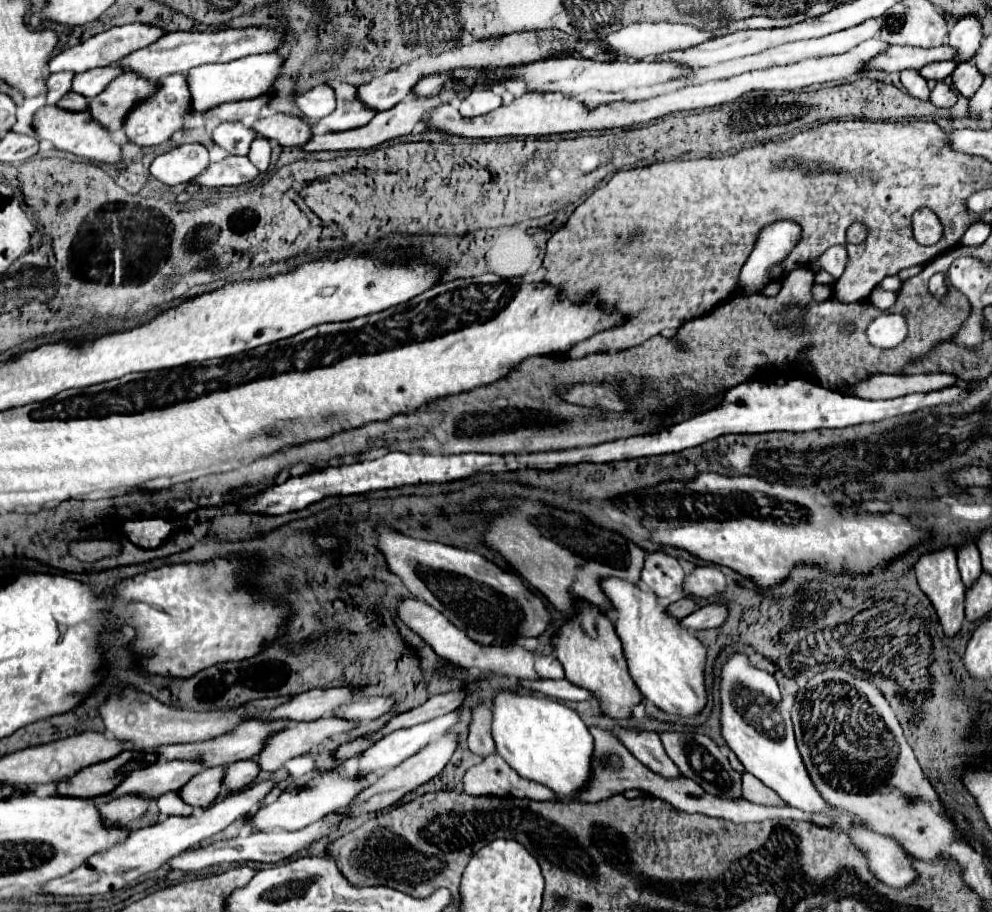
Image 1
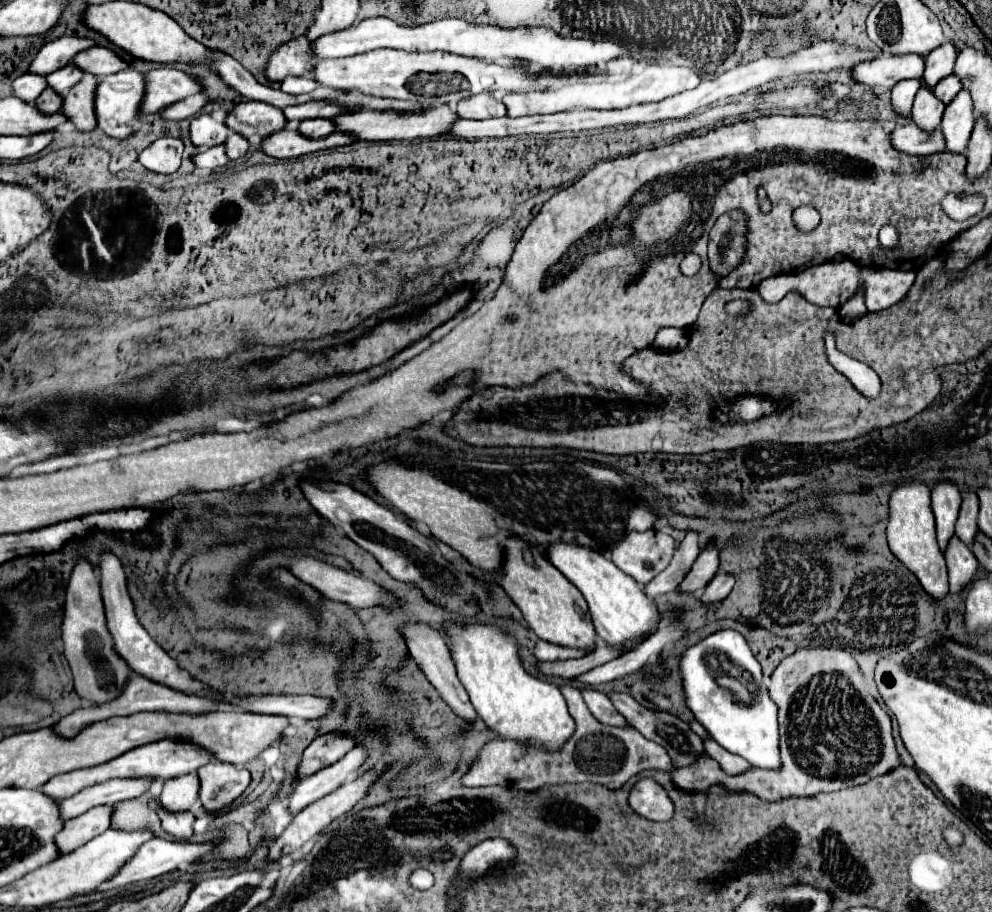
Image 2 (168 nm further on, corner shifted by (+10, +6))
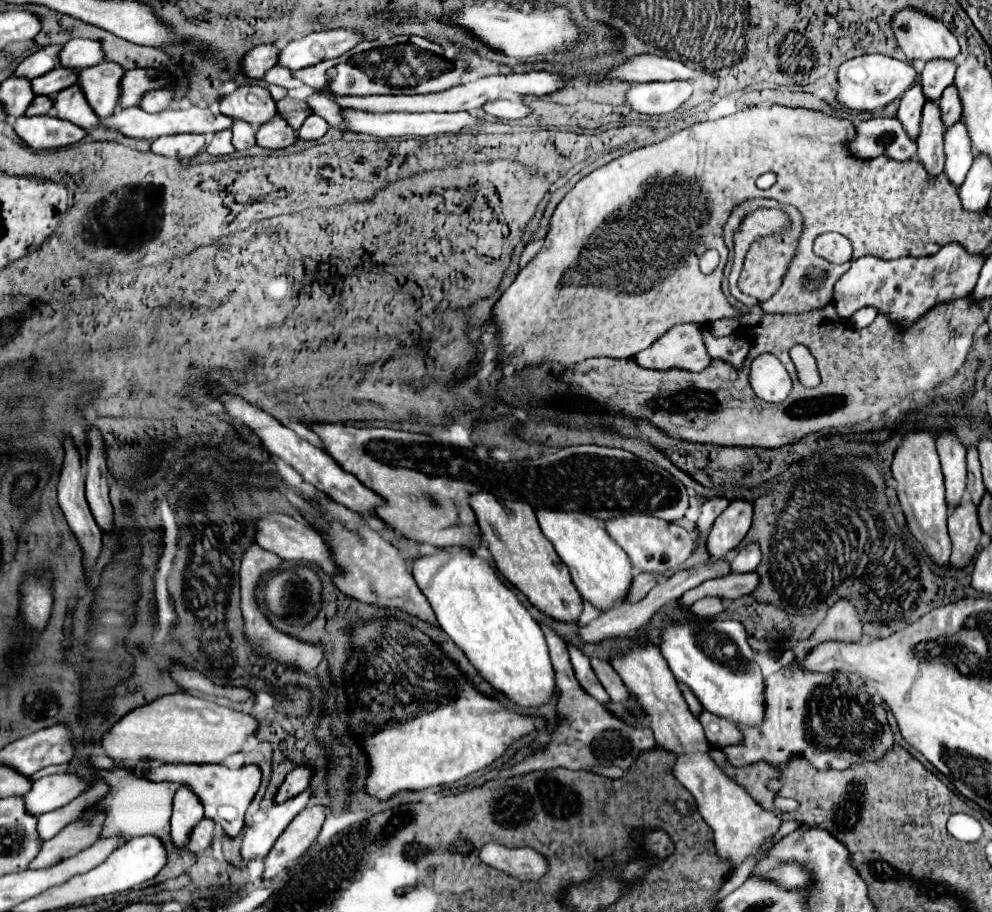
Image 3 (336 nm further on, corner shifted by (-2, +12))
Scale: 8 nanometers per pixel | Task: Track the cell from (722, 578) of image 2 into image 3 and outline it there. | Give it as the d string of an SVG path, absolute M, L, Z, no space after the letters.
M754 541L740 547L736 557L732 559L732 571L738 571L738 573L748 573L748 571L754 571L762 561L762 553L760 553L760 545L756 545Z

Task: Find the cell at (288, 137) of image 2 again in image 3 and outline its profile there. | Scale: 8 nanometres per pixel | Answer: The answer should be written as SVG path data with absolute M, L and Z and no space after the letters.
M276 115L272 121L266 121L264 125L258 127L256 145L268 149L284 149L294 143L294 135L296 131L282 117Z

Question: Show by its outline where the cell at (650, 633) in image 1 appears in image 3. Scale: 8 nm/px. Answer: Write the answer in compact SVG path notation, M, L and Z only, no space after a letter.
M536 509L536 517L542 533L554 545L560 561L568 565L572 581L584 601L592 603L600 611L608 611L620 599L626 597L632 581L632 565L624 549L612 541L612 537L602 527L600 519L566 509Z

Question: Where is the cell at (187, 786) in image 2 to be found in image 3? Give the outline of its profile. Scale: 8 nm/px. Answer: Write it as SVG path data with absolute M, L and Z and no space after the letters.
M180 787L174 795L174 813L170 827L170 839L176 849L186 847L192 829L198 825L198 821L202 821L202 817L204 809L200 799L188 787Z

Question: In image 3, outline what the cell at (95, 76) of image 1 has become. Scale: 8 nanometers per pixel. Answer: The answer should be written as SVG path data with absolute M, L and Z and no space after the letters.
M56 67L30 81L34 95L44 95L44 97L54 97L58 91L62 91L74 83L76 83L76 71L62 69L62 67Z

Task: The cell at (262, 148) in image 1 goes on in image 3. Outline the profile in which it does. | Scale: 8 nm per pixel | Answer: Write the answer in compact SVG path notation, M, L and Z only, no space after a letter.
M234 121L232 123L232 145L236 147L236 151L244 151L252 147L256 143L254 133L256 133L254 125L248 125L246 121Z

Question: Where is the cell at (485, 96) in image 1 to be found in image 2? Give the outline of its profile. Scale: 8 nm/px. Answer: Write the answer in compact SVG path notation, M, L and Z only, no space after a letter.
M480 93L468 99L462 99L456 105L456 113L462 119L490 119L506 115L506 107L502 101L494 99L490 93Z

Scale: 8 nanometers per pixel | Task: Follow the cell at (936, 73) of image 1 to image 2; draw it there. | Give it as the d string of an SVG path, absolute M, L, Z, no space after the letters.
M890 55L858 63L852 75L858 83L870 87L892 87L900 79L920 79L924 75L924 55Z

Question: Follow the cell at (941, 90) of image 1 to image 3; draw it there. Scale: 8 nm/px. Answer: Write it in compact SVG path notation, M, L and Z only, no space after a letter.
M928 101L922 111L922 129L916 141L918 157L928 171L928 179L936 177L944 169L944 123L940 119L940 109L936 103Z

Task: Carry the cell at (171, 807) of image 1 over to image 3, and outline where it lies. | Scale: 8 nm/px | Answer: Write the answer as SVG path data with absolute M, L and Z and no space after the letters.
M202 819L196 829L192 831L190 835L190 841L188 841L188 849L192 855L208 849L210 845L214 843L214 821L210 819Z

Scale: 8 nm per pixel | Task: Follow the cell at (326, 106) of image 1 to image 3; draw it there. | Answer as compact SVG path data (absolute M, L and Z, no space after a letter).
M272 67L270 71L266 71L264 75L264 85L270 87L270 85L278 85L278 87L284 87L284 89L300 89L302 83L298 79L292 79L292 71L288 69L282 69L282 67Z

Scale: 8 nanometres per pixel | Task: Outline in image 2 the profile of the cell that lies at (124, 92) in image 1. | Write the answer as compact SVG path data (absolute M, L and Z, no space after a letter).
M86 73L84 79L78 85L74 85L70 93L64 97L62 111L80 131L96 129L96 113L92 107L92 95L96 93L96 83L98 83L98 77Z

